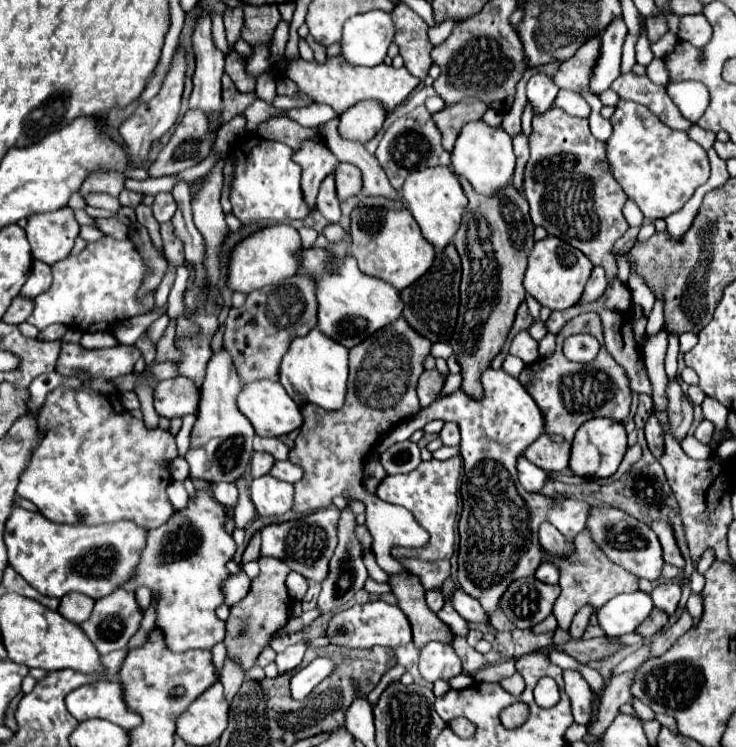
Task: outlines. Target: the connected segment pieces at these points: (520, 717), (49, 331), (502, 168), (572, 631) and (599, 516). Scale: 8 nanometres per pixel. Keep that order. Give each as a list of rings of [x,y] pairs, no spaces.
[[[513,703],[511,707],[505,707],[501,711],[501,723],[507,729],[517,729],[527,717],[529,717],[529,707],[523,703]]]
[[[51,325],[39,333],[39,339],[41,341],[55,341],[55,339],[61,339],[65,335],[65,331],[67,331],[65,325]]]
[[[469,121],[457,141],[455,149],[451,151],[451,167],[457,175],[463,175],[471,181],[473,189],[483,195],[493,195],[501,187],[509,183],[509,177],[515,169],[515,153],[511,145],[511,137],[505,133],[503,127],[491,127],[485,121]]]
[[[583,607],[583,609],[577,611],[577,615],[575,615],[575,619],[573,619],[571,627],[569,627],[569,635],[571,635],[573,641],[577,641],[577,639],[583,637],[583,631],[585,631],[585,627],[589,623],[591,613],[593,613],[593,607]]]
[[[595,507],[591,511],[591,517],[587,521],[587,527],[593,535],[593,541],[603,549],[603,553],[623,569],[631,571],[633,575],[649,581],[657,581],[661,577],[661,567],[663,567],[663,555],[661,555],[661,545],[659,539],[655,537],[653,529],[635,517],[613,509],[613,507]]]

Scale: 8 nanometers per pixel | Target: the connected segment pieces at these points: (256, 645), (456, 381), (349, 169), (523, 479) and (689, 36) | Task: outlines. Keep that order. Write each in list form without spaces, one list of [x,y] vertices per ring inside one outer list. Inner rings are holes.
[[[261,557],[259,567],[261,567],[261,573],[257,579],[251,581],[251,591],[247,593],[243,601],[231,607],[231,615],[225,623],[227,625],[227,635],[225,635],[227,655],[233,661],[239,661],[245,669],[251,669],[255,665],[259,653],[269,645],[271,635],[287,623],[289,607],[291,607],[291,599],[285,587],[285,579],[291,571],[287,563],[275,557]]]
[[[450,373],[446,379],[444,388],[442,392],[439,394],[438,398],[442,398],[459,389],[461,386],[461,381],[462,381],[461,373],[457,373],[457,374]]]
[[[339,163],[335,169],[335,183],[337,183],[337,197],[339,201],[345,201],[349,197],[355,197],[361,193],[363,181],[361,173],[351,163]]]
[[[519,455],[519,461],[517,461],[517,477],[519,477],[519,483],[531,493],[539,493],[539,489],[547,481],[547,473],[537,465],[529,463],[523,455]]]
[[[703,13],[697,15],[683,15],[679,17],[679,33],[677,37],[681,41],[687,41],[695,47],[703,47],[711,41],[711,25],[709,21],[703,17]]]

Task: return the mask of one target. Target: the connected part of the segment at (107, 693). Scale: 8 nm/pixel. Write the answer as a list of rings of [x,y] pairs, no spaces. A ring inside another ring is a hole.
[[[97,681],[91,685],[83,685],[71,691],[65,701],[69,713],[77,721],[99,717],[125,729],[133,729],[141,723],[139,713],[127,707],[121,683],[117,681]]]

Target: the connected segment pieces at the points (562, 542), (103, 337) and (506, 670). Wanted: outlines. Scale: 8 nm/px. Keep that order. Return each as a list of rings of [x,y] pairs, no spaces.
[[[547,521],[539,527],[539,543],[551,555],[567,555],[573,549],[571,543],[567,543],[567,539],[563,539],[563,535]]]
[[[112,331],[104,332],[85,332],[79,345],[83,349],[103,349],[103,347],[113,347],[113,345],[119,345],[119,341],[115,339]]]
[[[510,659],[503,663],[486,666],[474,676],[474,680],[477,683],[500,682],[502,679],[513,675],[515,672],[515,659]]]

